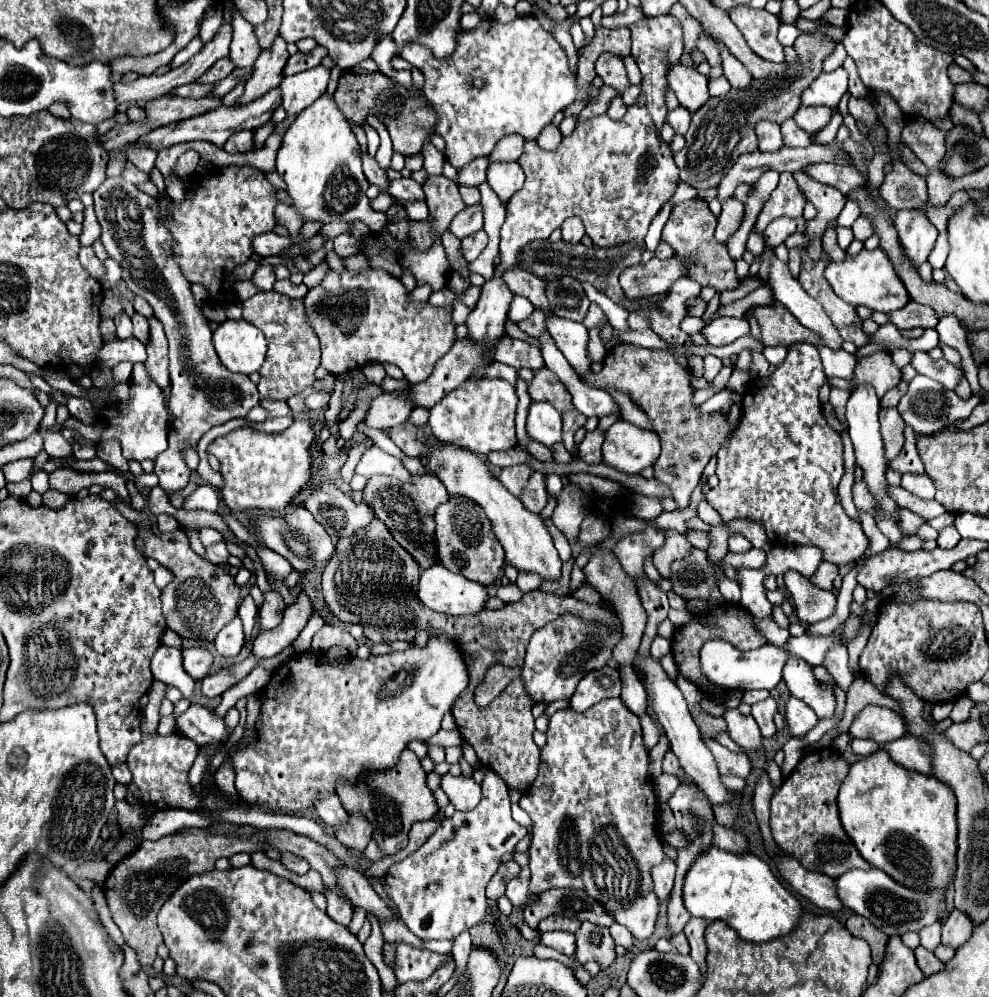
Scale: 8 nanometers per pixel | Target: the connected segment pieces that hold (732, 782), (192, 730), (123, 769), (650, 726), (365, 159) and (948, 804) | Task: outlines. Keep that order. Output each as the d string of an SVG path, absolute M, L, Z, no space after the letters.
M721 775L720 776L722 783L731 790L736 790L736 792L743 793L746 781L740 777L732 775Z
M191 704L184 714L176 716L176 728L192 738L198 746L204 746L204 742L220 744L230 736L224 718L200 704Z
M126 764L114 766L114 768L112 768L112 774L114 774L116 782L120 782L120 784L130 784L130 782L132 782L132 774L130 774L130 770L128 770Z
M648 714L640 716L640 724L642 724L642 732L644 732L644 746L650 750L658 742L660 730L658 730L658 726L654 724L654 720Z
M362 152L362 168L364 168L364 174L366 174L368 182L376 184L382 192L386 192L384 184L388 184L388 176L386 176L386 172L378 166L378 162L368 152Z
M880 748L850 766L838 792L838 810L846 834L866 862L908 888L928 892L948 886L956 868L956 798L946 784L906 770Z

